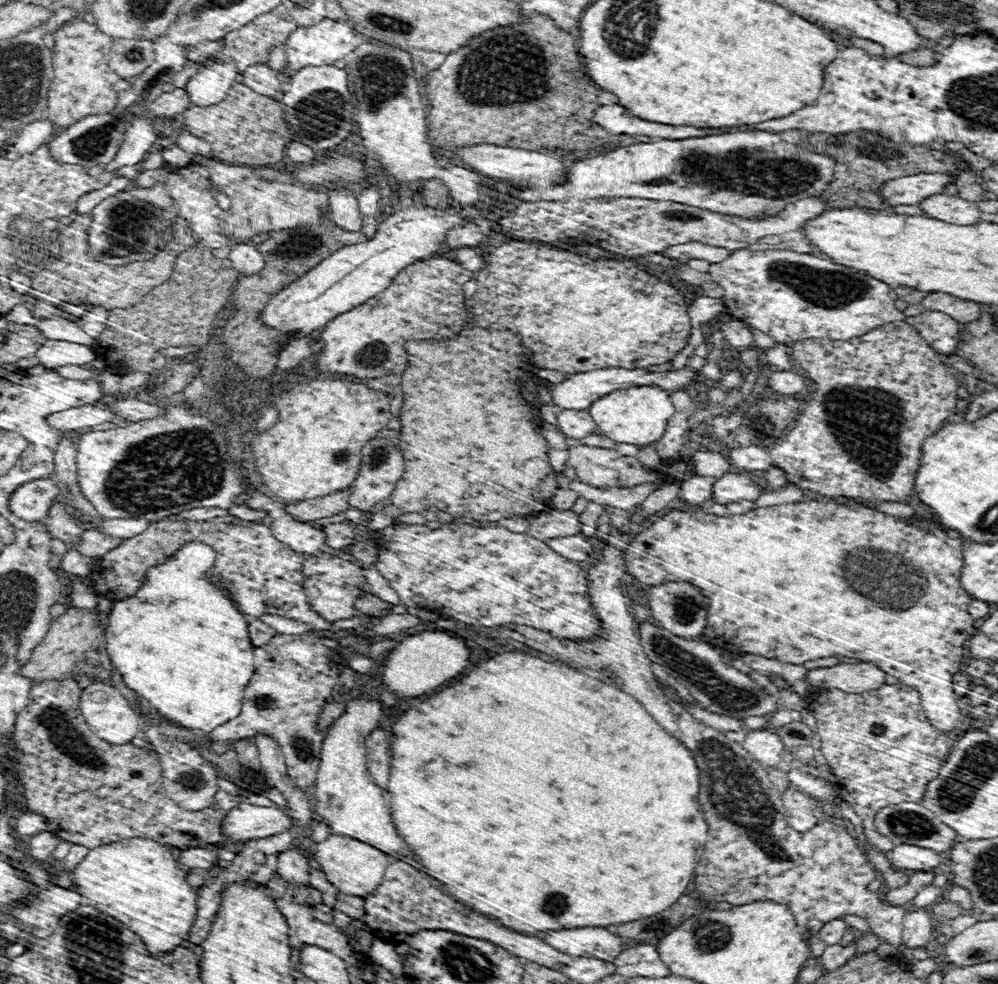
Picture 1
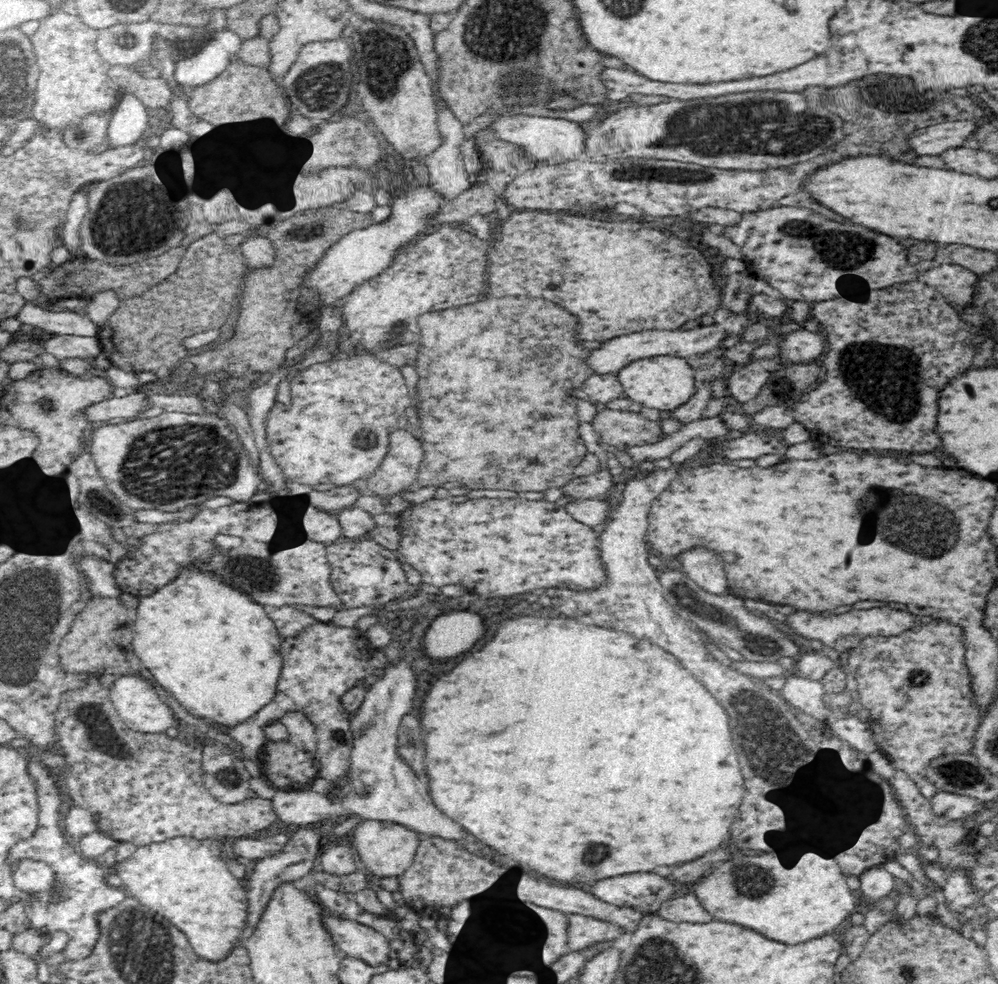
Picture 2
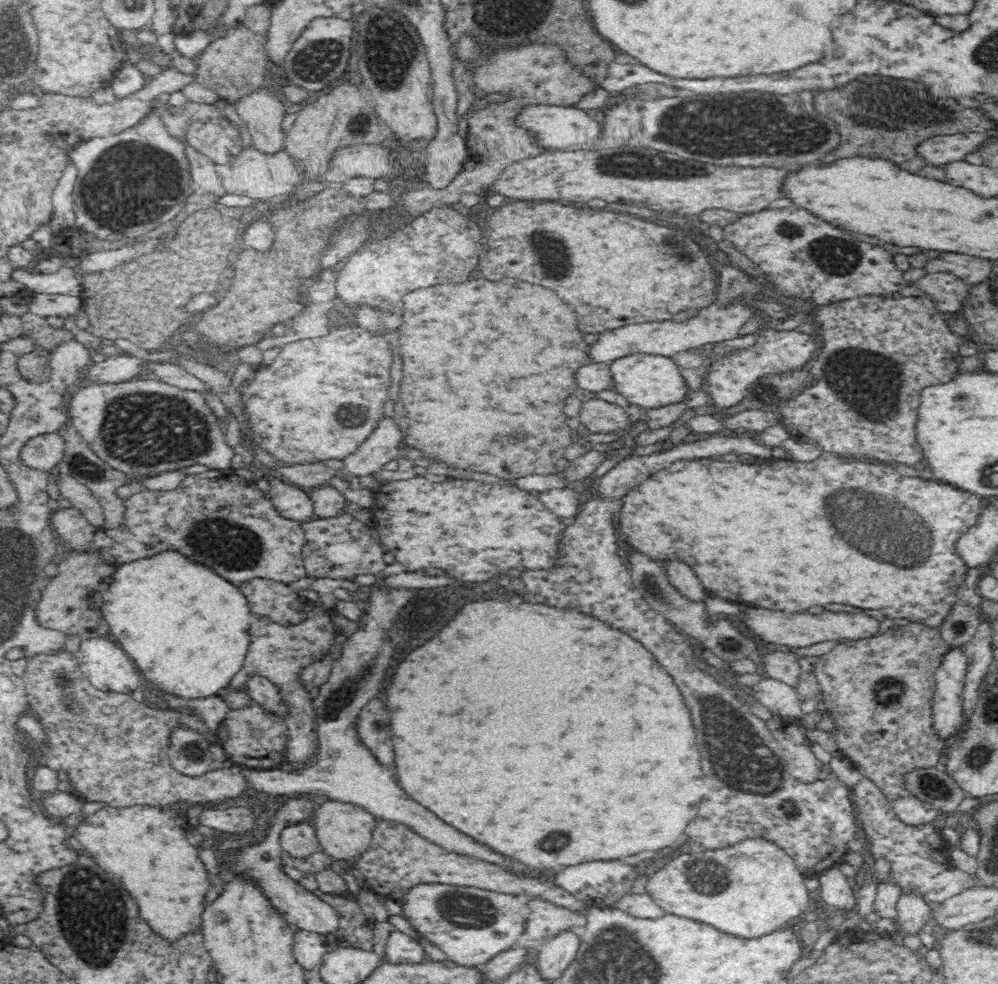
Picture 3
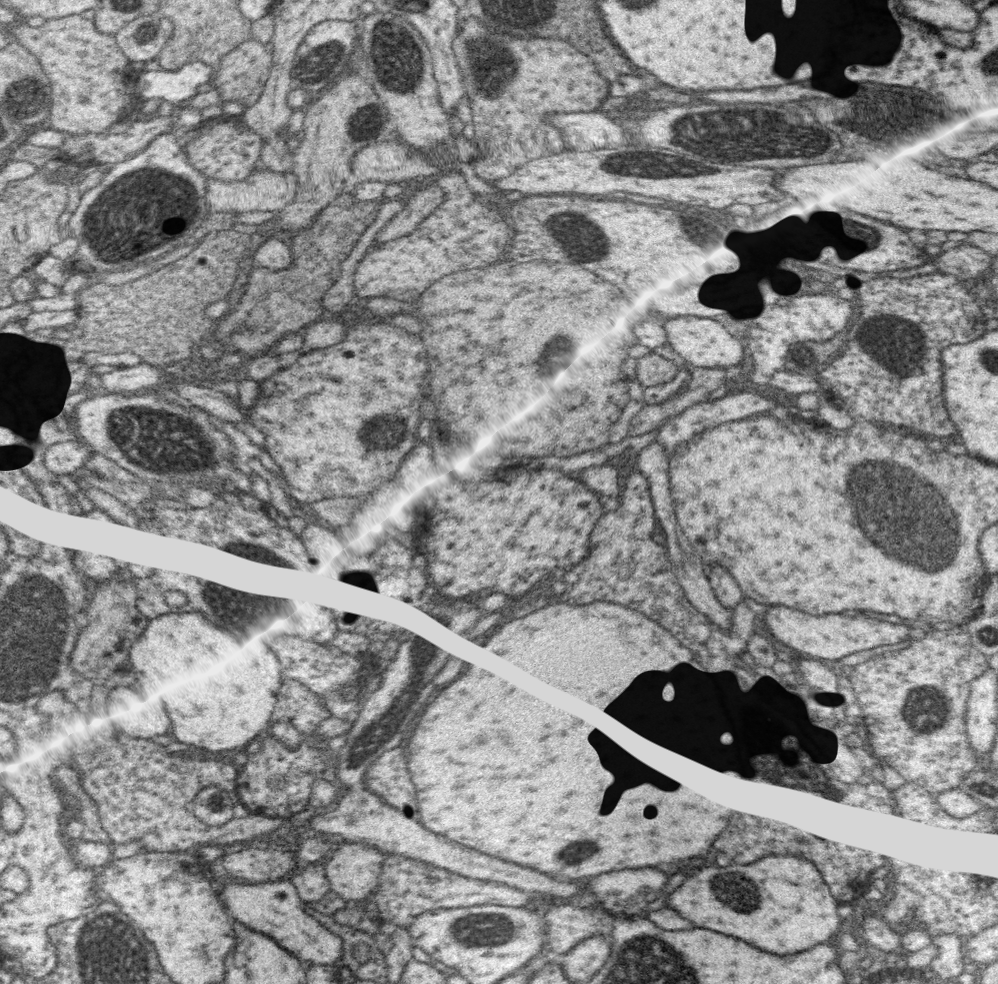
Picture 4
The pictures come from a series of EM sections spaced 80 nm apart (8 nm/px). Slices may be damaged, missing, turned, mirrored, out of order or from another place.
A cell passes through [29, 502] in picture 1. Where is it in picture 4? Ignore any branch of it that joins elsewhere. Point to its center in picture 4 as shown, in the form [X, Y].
[64, 459]

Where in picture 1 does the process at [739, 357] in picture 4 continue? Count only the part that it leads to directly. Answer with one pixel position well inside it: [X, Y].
[640, 417]

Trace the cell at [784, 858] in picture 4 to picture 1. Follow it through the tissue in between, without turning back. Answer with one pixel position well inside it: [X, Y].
[753, 951]

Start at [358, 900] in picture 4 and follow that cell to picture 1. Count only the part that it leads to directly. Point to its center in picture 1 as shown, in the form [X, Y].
[355, 869]

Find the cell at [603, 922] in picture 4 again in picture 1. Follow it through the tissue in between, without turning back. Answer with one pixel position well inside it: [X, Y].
[539, 979]

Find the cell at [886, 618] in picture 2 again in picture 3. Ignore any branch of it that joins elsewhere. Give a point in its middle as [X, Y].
[799, 630]

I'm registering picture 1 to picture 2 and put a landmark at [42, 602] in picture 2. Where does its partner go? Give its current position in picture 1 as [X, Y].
[20, 605]

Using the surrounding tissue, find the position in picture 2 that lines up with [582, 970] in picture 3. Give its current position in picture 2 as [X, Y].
[631, 979]

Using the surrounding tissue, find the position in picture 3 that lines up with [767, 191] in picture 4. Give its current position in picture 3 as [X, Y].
[754, 195]

